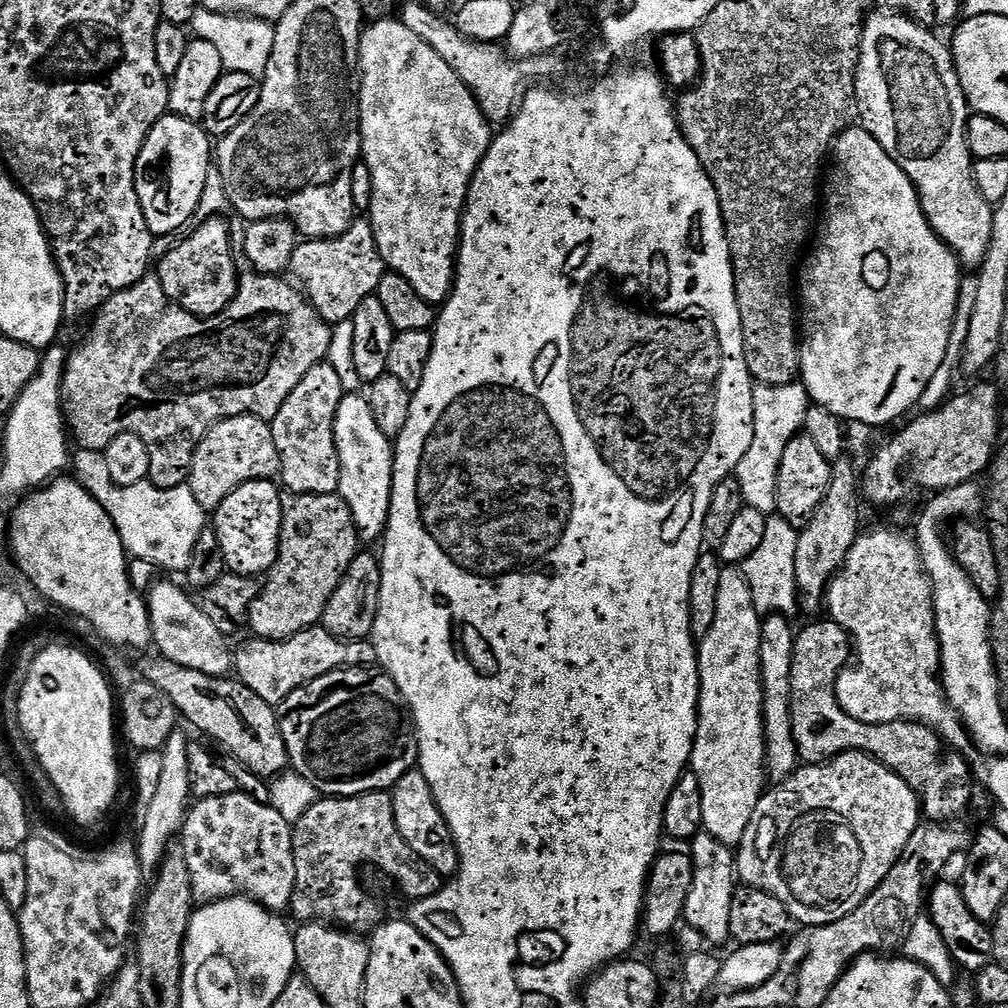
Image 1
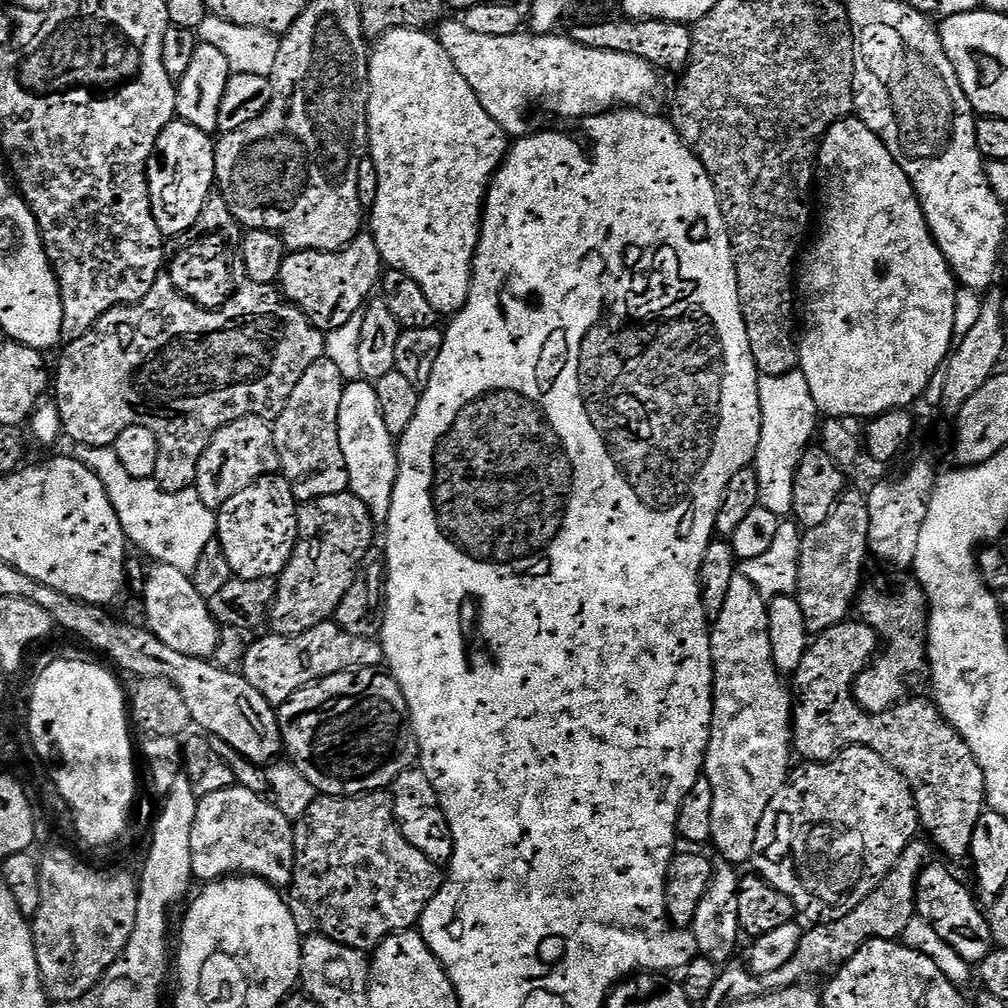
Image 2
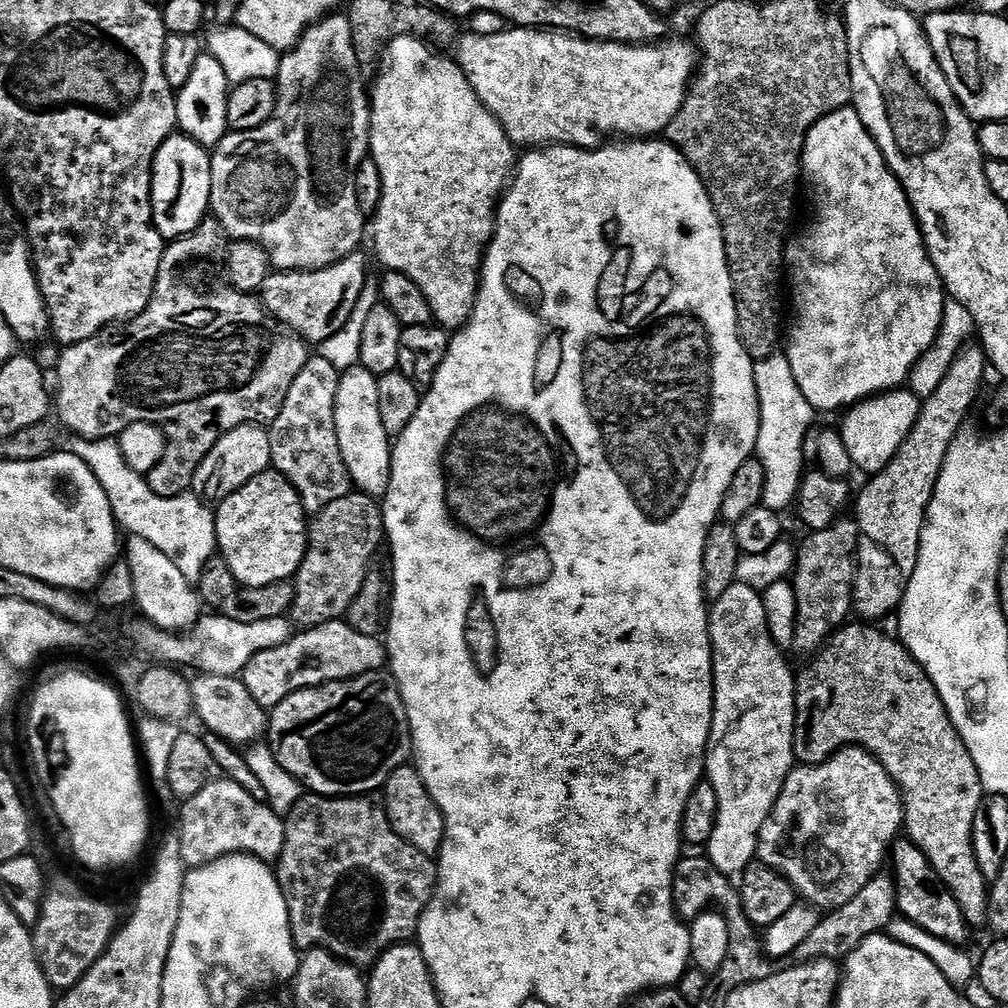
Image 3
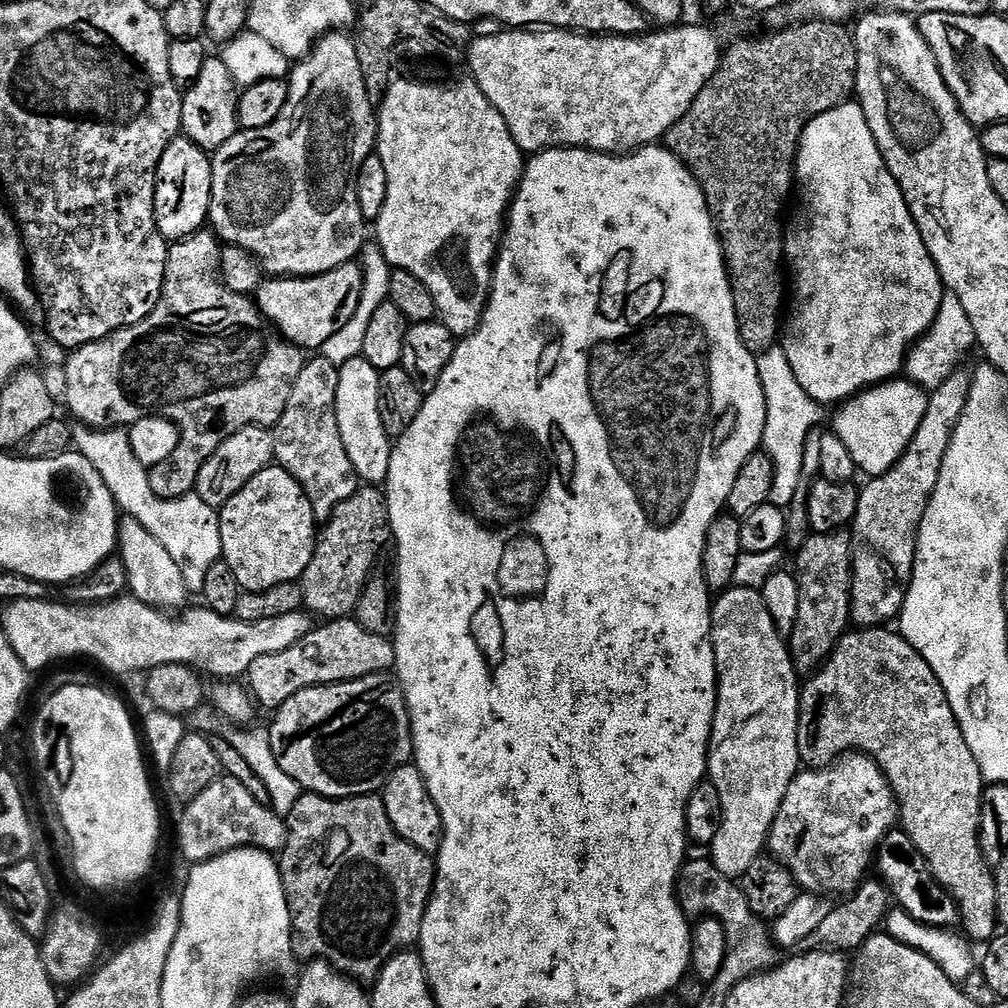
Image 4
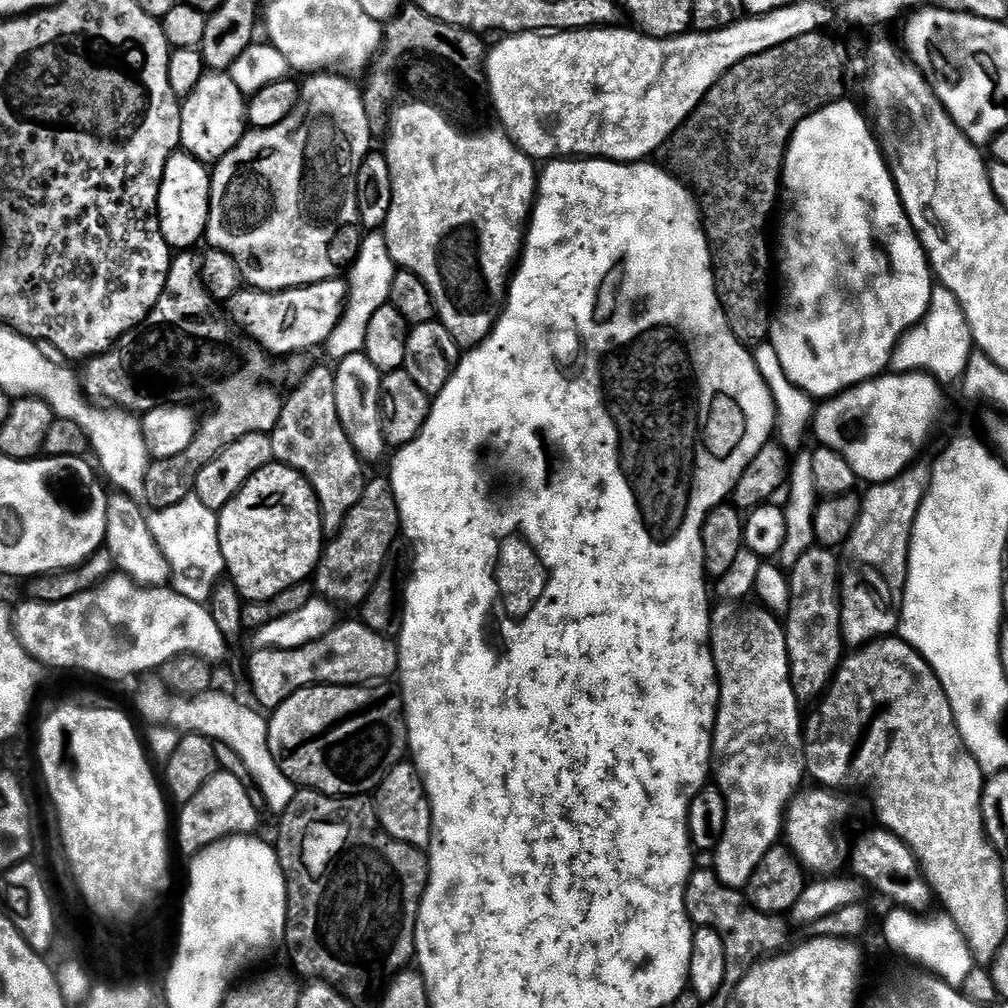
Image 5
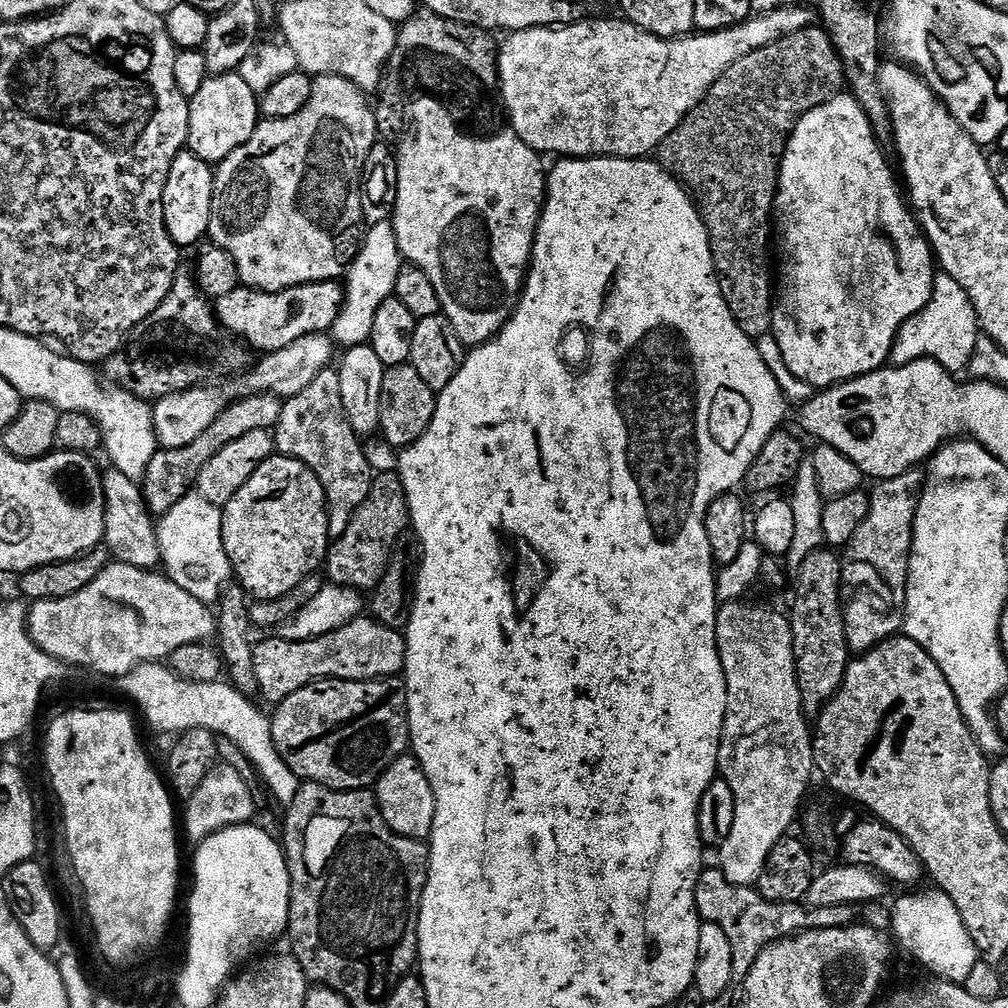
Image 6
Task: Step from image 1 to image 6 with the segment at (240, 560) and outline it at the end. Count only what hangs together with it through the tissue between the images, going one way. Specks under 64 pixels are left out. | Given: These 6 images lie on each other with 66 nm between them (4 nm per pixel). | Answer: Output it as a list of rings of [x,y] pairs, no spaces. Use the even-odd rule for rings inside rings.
[[[272,455],[222,511],[222,542],[235,579],[249,597],[257,601],[282,598],[325,563],[330,547],[328,499],[314,470],[302,462]]]

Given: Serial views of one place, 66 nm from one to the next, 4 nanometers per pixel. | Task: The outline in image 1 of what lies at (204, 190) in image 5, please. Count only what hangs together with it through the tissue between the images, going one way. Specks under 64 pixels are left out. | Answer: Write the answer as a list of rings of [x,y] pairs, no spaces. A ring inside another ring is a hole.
[[[165,114],[150,130],[136,163],[136,189],[142,214],[153,237],[176,232],[196,212],[204,187],[208,184],[208,167],[214,164],[214,144],[195,120]]]

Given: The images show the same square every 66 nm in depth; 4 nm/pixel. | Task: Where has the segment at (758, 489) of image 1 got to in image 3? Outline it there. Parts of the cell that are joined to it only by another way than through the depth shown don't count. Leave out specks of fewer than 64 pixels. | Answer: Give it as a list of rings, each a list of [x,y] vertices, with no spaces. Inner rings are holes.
[[[787,355],[768,356],[765,360],[755,361],[754,382],[760,403],[760,429],[755,455],[764,467],[764,498],[762,504],[770,511],[784,514],[796,502],[800,489],[800,477],[806,470],[804,465],[804,439],[812,428],[814,409],[806,402],[806,394],[790,370]]]

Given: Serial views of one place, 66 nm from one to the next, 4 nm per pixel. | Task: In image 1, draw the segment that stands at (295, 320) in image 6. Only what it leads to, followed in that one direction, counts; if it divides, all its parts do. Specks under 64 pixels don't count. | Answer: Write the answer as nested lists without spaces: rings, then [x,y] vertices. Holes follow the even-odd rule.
[[[363,218],[353,220],[352,227],[340,236],[329,240],[305,239],[297,243],[290,269],[316,313],[333,326],[352,319],[358,306],[375,293],[385,271],[386,265],[380,256],[372,225]]]

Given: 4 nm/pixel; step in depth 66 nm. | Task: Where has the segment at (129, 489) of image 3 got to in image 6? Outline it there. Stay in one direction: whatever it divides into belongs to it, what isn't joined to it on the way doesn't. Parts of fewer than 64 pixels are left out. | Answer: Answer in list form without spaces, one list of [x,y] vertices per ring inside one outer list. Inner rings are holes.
[[[193,490],[178,502],[166,515],[159,517],[158,535],[160,537],[160,559],[163,567],[166,566],[166,575],[169,579],[177,583],[178,586],[198,598],[206,605],[212,606],[220,599],[234,573],[232,563],[226,554],[226,546],[222,542],[222,522],[224,514],[221,509],[216,508],[206,498],[202,498],[199,492]]]

